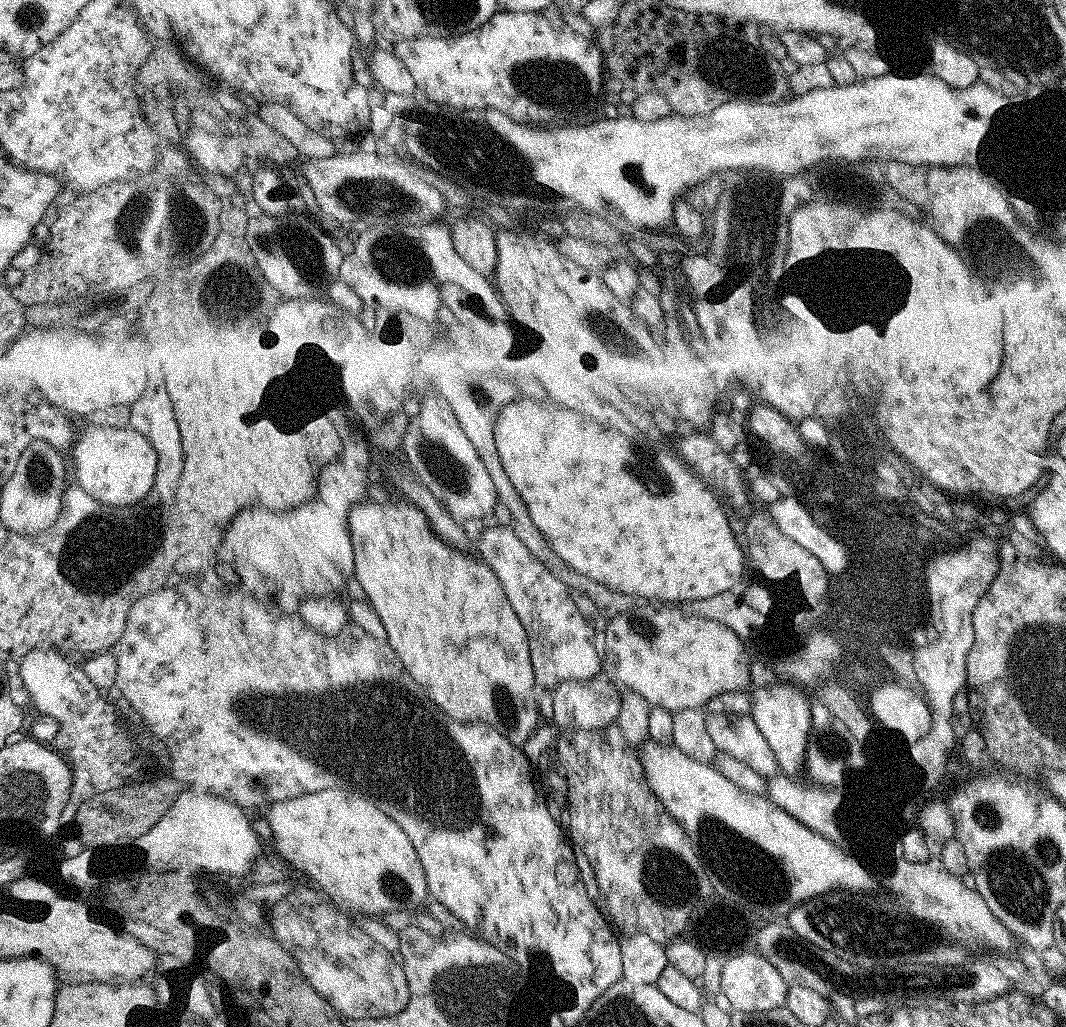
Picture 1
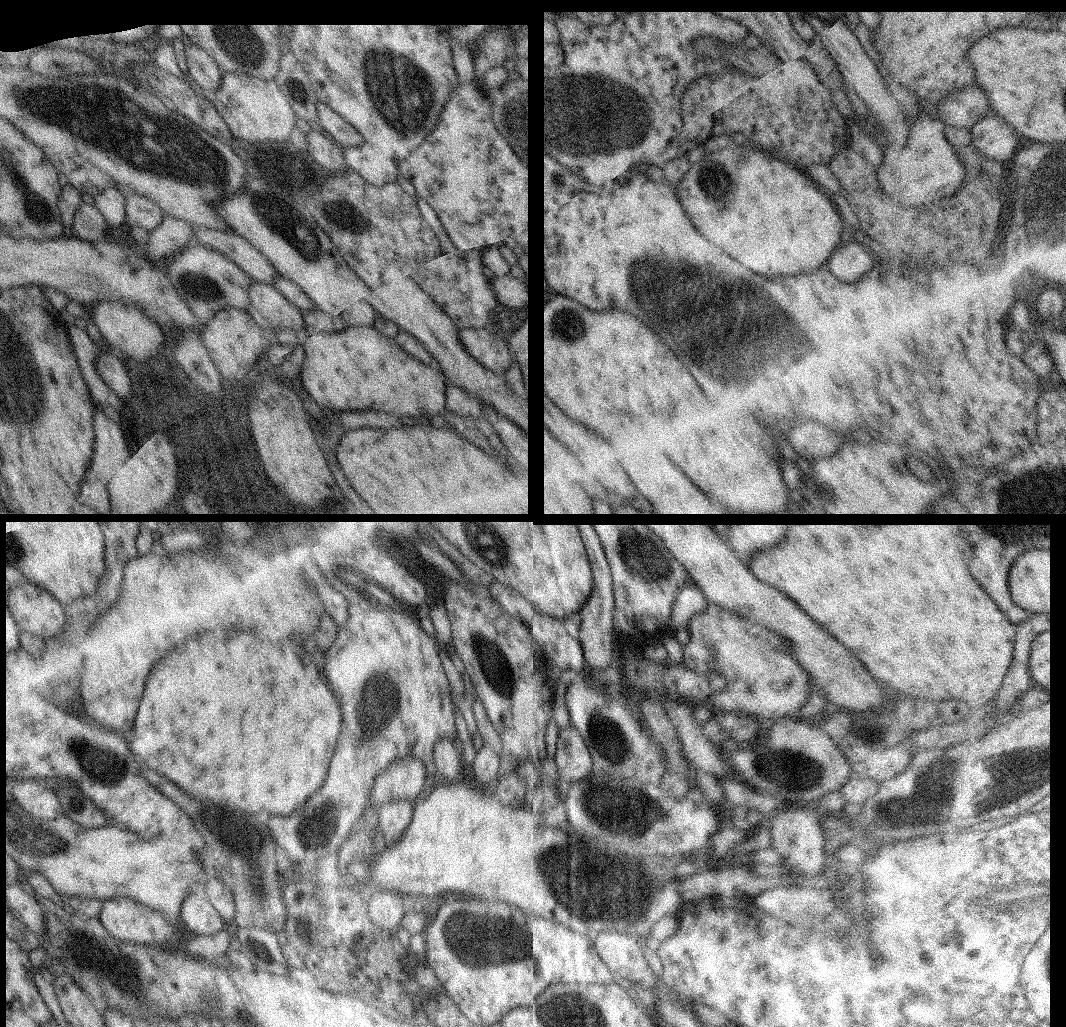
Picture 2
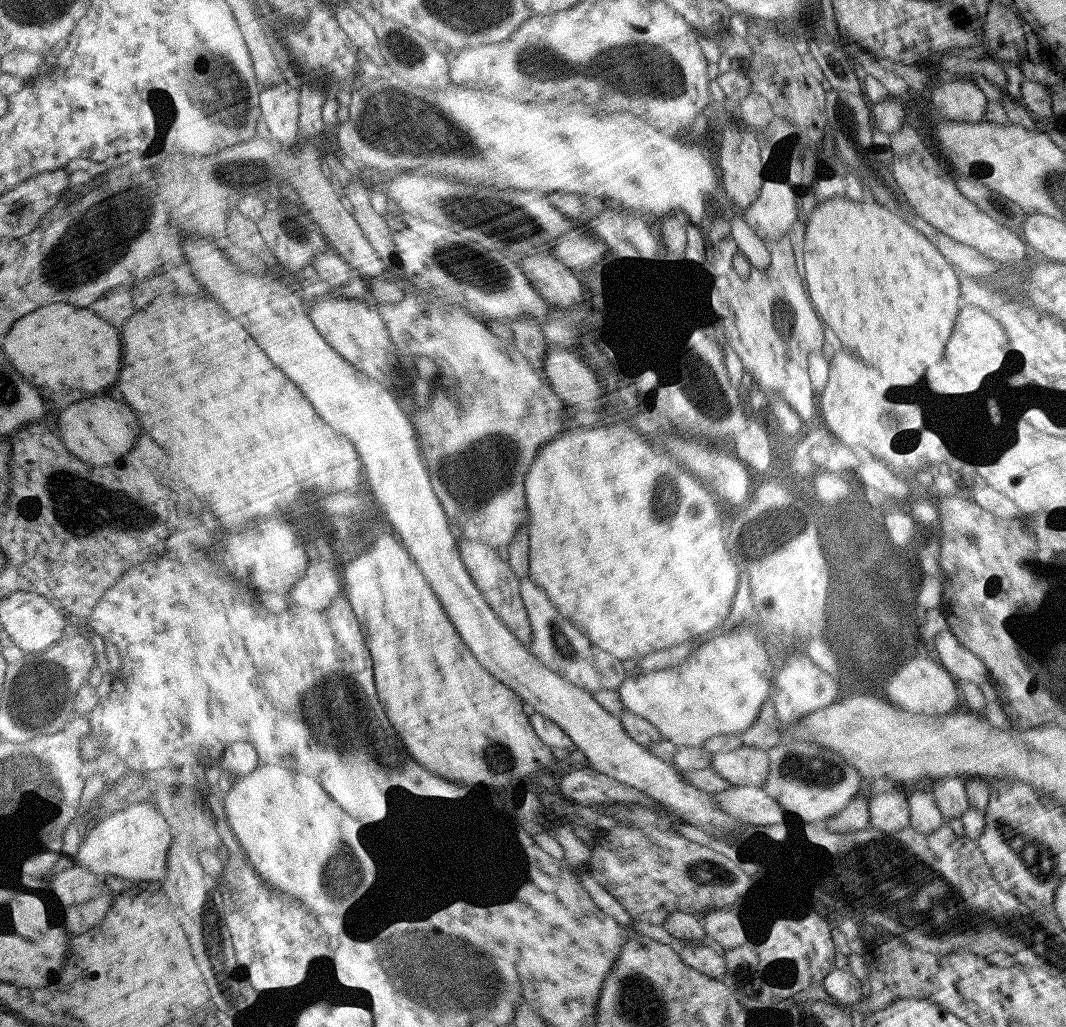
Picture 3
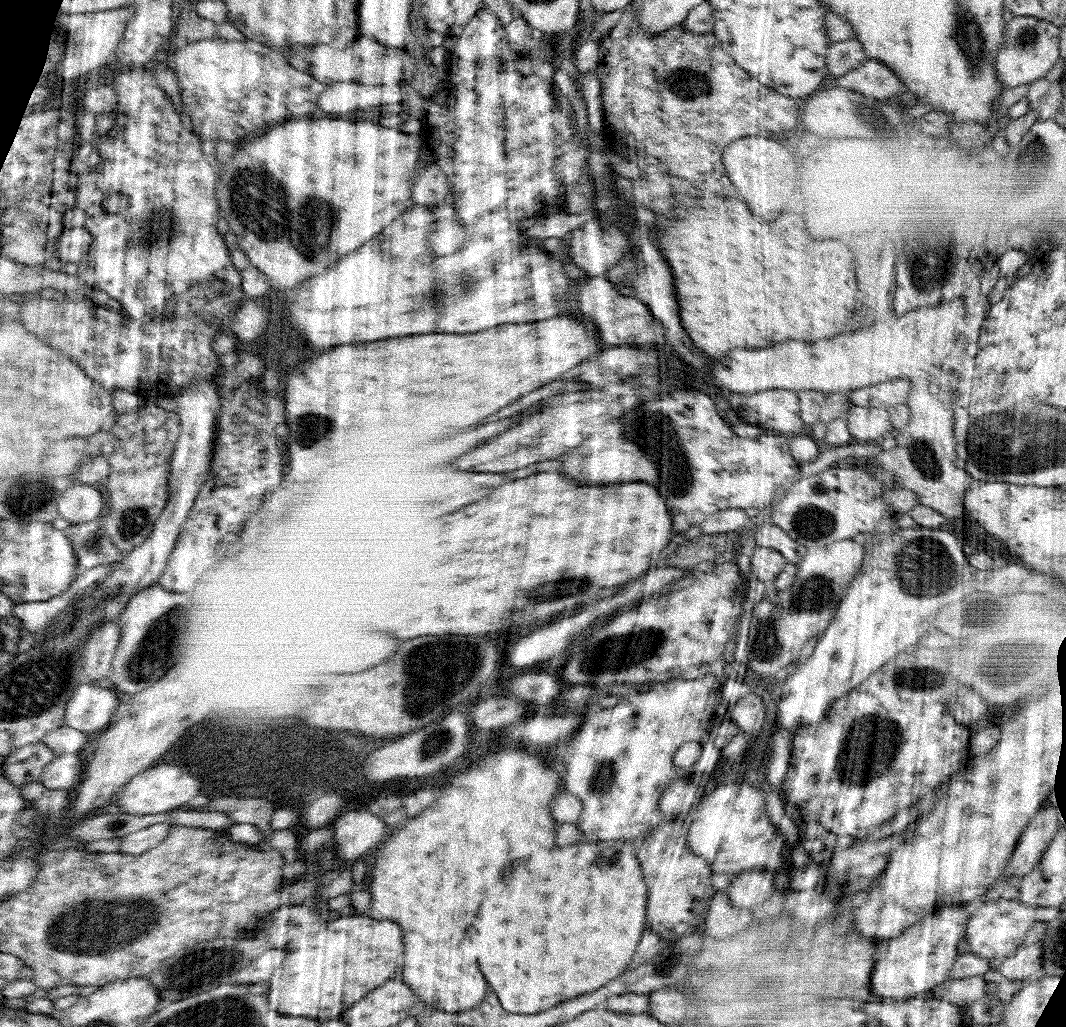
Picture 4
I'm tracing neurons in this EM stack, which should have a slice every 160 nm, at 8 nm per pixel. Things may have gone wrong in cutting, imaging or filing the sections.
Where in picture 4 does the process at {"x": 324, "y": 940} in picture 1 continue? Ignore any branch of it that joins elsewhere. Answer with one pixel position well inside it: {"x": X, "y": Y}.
{"x": 222, "y": 88}

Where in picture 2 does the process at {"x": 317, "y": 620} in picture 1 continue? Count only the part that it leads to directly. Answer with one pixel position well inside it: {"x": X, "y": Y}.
{"x": 809, "y": 438}

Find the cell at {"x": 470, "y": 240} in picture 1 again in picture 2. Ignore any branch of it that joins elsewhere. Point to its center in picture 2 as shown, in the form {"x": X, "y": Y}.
{"x": 571, "y": 758}

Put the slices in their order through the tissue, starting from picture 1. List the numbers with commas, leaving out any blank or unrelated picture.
1, 2, 3, 4

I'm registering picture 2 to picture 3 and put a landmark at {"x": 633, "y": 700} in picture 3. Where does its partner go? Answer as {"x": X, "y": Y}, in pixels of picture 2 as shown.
{"x": 418, "y": 385}

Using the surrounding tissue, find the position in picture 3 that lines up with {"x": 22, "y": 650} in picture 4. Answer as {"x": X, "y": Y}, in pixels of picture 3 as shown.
{"x": 871, "y": 908}

